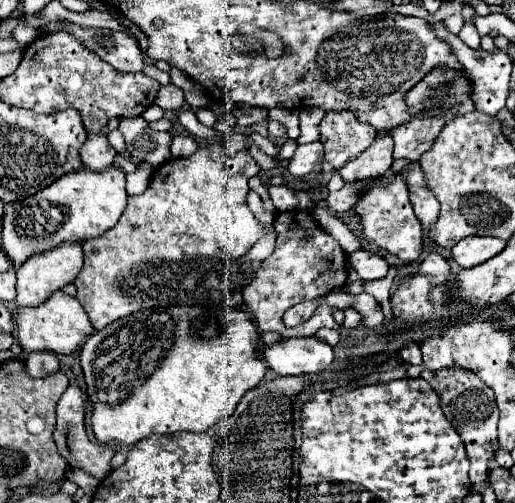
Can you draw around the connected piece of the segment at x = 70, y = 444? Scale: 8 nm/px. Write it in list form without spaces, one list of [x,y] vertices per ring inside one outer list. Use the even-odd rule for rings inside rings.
[[[68,386],[68,390],[62,394],[62,398],[58,400],[56,416],[58,416],[58,424],[54,432],[54,442],[58,446],[58,454],[66,460],[70,468],[80,468],[92,478],[102,480],[110,472],[110,460],[114,456],[114,450],[108,446],[98,446],[90,442],[86,428],[84,428],[84,398],[78,386]]]

